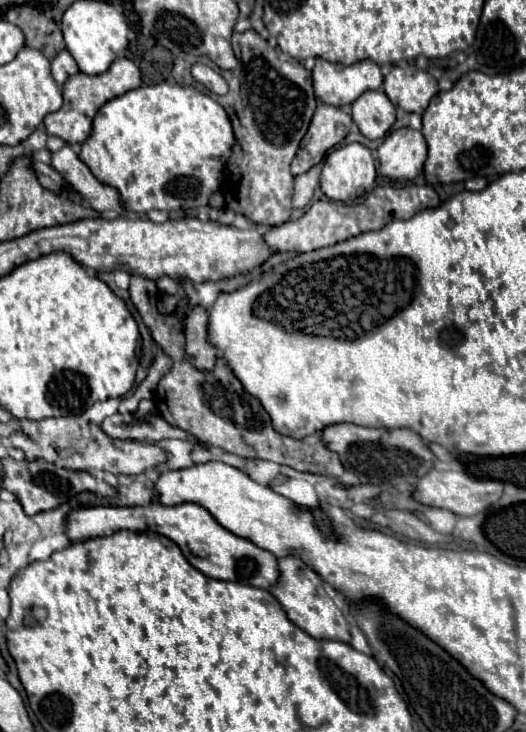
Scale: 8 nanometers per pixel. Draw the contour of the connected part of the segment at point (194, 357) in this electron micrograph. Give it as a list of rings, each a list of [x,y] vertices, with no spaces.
[[[197,306],[187,316],[185,324],[185,336],[187,336],[187,356],[195,368],[201,372],[209,372],[215,366],[215,348],[207,342],[207,320],[209,314],[205,308]]]

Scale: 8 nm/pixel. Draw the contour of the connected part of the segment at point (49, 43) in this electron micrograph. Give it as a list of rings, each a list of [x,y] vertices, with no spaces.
[[[29,4],[13,6],[7,10],[5,18],[25,32],[25,44],[29,48],[43,52],[49,60],[53,60],[65,48],[61,28],[37,8]]]

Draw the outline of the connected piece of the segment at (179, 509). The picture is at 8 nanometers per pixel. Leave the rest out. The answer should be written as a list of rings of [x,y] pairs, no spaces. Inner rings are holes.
[[[149,504],[149,506],[131,506],[131,508],[79,508],[71,510],[67,516],[67,534],[79,542],[97,536],[111,536],[117,530],[133,530],[133,532],[157,532],[171,538],[183,552],[183,556],[205,576],[217,580],[231,580],[249,584],[263,590],[273,590],[279,578],[277,556],[255,546],[251,540],[241,538],[227,528],[223,528],[207,508],[199,504]]]

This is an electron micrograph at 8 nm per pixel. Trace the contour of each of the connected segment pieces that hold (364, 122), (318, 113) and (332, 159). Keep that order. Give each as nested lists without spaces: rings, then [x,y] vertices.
[[[369,90],[353,102],[351,116],[365,138],[377,140],[395,124],[395,106],[383,90]]]
[[[319,102],[301,148],[291,162],[291,172],[299,176],[319,164],[325,158],[327,150],[337,146],[347,136],[351,124],[351,116],[345,108]]]
[[[345,144],[329,152],[321,172],[321,190],[337,202],[355,202],[373,190],[375,158],[363,144]]]

